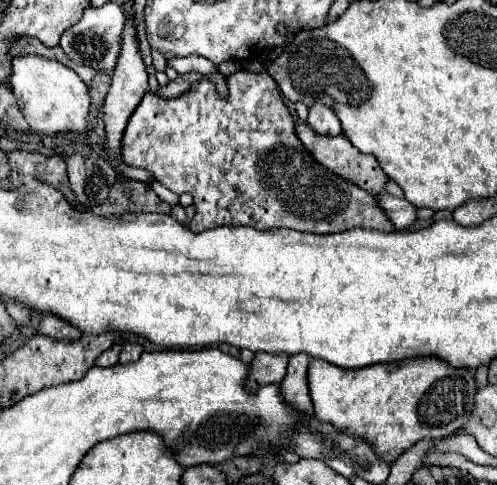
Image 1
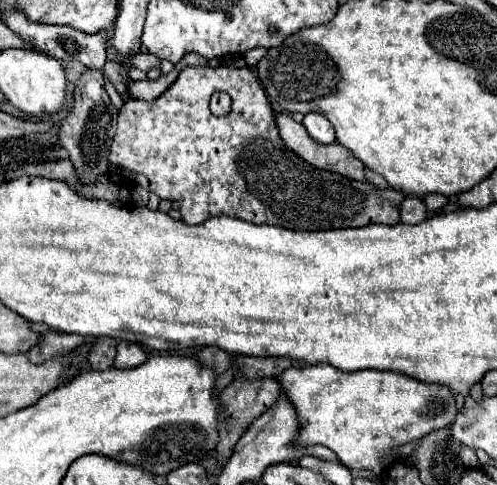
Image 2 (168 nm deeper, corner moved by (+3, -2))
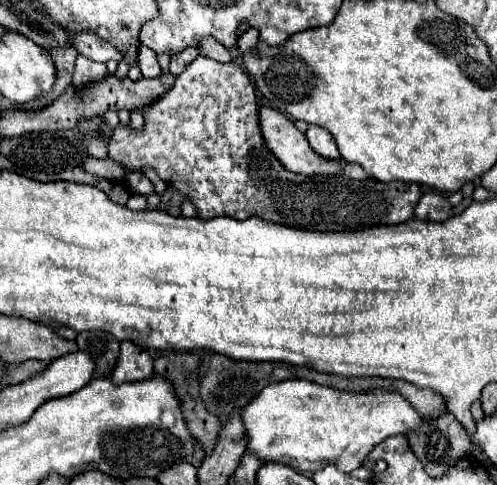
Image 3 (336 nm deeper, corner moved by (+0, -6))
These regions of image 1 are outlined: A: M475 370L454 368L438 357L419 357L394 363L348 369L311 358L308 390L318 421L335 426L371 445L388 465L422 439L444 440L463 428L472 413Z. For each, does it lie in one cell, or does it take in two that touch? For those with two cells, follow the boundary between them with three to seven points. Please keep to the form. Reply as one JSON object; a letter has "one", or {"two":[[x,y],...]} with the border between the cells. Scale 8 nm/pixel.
{"A":"one"}

